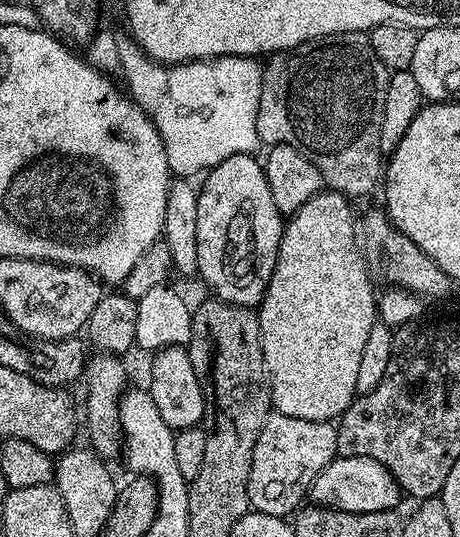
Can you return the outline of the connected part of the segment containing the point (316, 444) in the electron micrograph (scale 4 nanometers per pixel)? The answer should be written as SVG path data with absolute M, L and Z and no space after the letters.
M273 411L254 446L248 479L249 505L262 514L291 517L305 503L316 475L336 459L336 430L337 425L326 420L290 418Z

